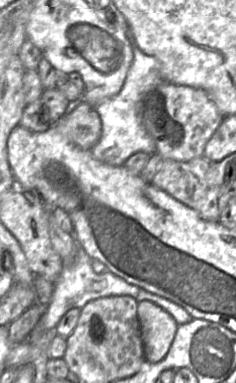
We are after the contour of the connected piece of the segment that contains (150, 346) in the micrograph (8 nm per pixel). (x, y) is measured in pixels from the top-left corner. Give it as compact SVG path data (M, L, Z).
M140 301L137 315L144 343L145 361L161 361L168 353L178 323L167 311L151 301Z

